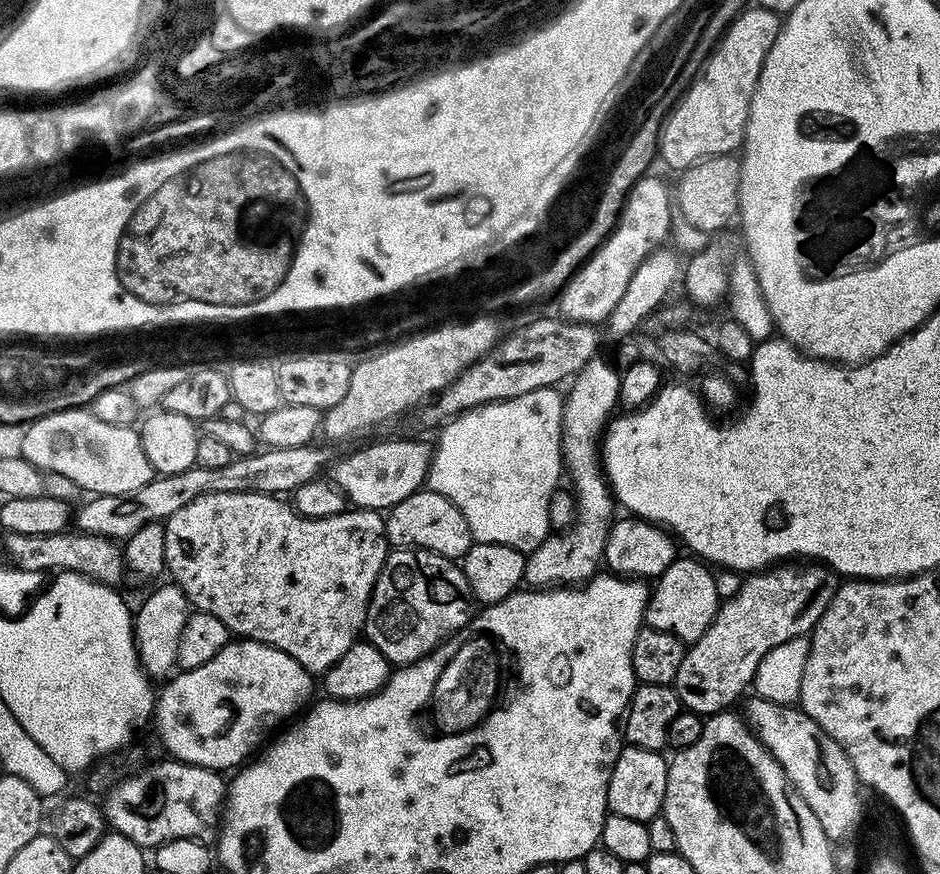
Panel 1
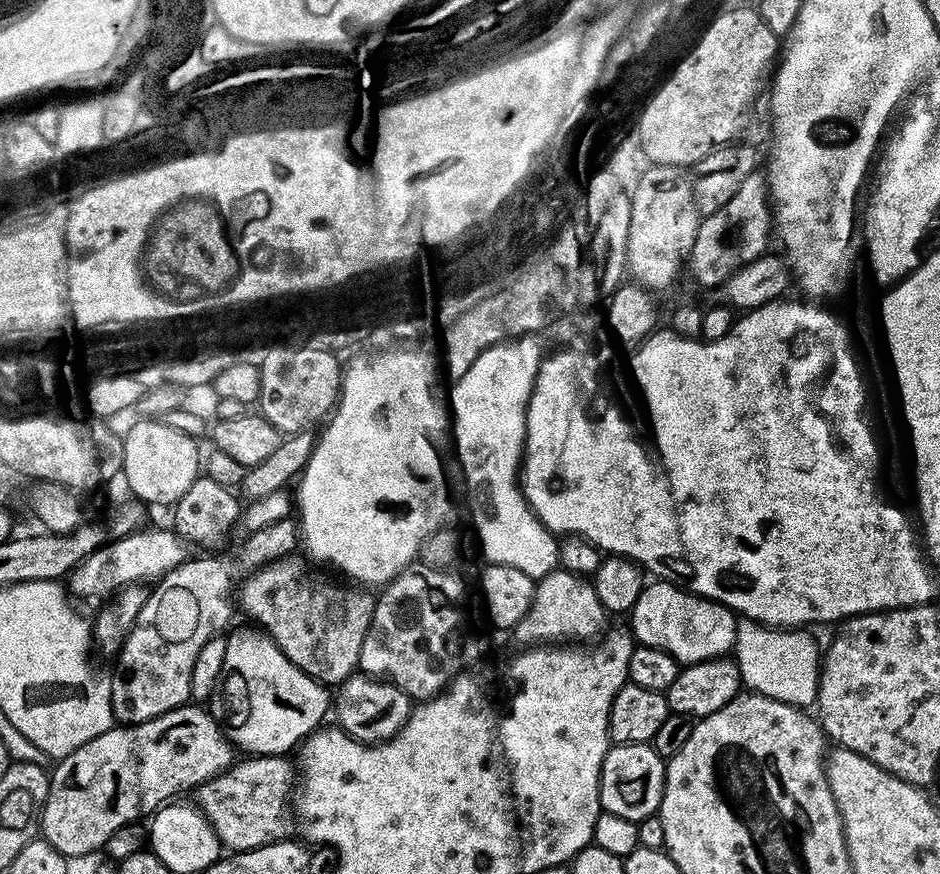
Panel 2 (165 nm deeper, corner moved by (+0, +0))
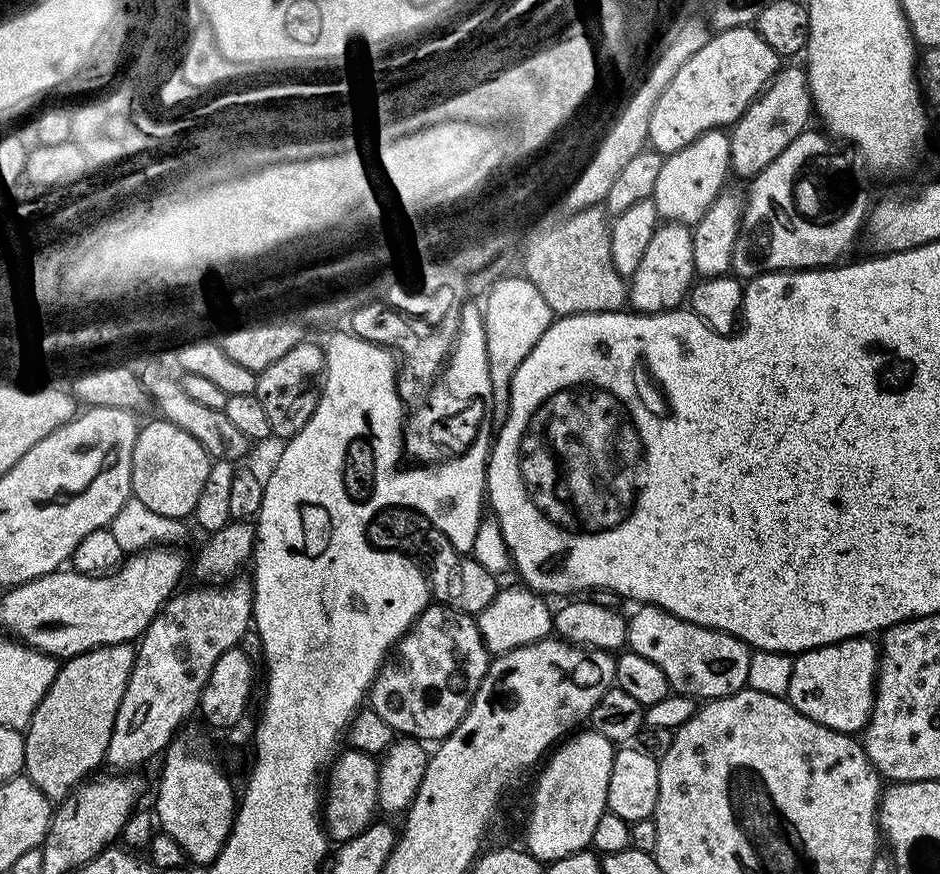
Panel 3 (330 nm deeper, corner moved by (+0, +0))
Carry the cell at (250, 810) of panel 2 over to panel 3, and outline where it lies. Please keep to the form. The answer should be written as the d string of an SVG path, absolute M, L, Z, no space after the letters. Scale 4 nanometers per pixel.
M341 751L335 757L326 776L326 828L336 842L349 840L371 828L374 823L372 815L378 812L380 766L377 757L370 753L347 751Z

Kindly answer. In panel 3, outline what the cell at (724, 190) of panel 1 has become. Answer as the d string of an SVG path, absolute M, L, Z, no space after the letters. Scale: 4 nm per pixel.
M781 67L768 87L757 96L756 101L742 114L742 118L730 128L731 171L745 178L758 175L798 134L809 127L808 119L813 119L812 91L808 88L808 73L803 67Z

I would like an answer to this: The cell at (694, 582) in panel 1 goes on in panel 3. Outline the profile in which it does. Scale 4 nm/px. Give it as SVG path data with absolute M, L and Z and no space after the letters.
M645 604L627 617L627 647L642 658L650 658L662 674L666 674L669 689L677 696L691 696L697 702L717 700L740 692L746 687L750 674L753 649L736 636L698 626L678 618L654 604Z

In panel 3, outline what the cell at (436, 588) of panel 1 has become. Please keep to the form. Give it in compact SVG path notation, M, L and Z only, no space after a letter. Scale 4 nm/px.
M443 602L429 603L424 609L424 613L413 622L412 627L408 629L408 633L401 636L394 651L385 659L380 672L376 675L376 681L370 689L370 708L376 712L377 716L389 724L393 733L399 734L404 738L411 738L421 742L439 742L444 740L458 726L458 722L462 722L462 718L466 714L466 710L470 706L470 702L474 698L474 694L478 690L478 686L482 682L482 678L488 672L490 663L490 653L488 647L482 642L482 634L478 630L475 619L469 613L460 612L457 608L450 608Z

